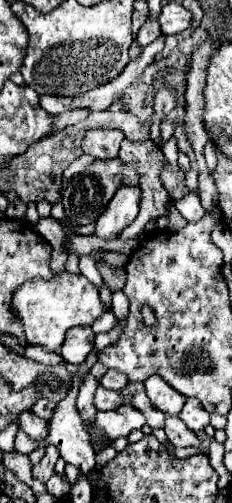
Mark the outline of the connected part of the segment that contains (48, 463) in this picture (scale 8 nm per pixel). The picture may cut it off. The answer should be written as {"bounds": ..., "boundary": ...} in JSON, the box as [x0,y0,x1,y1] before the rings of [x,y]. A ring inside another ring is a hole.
{"bounds":[32,444,59,482],"boundary":[[[49,444],[47,454],[43,456],[43,460],[32,468],[33,478],[39,480],[39,482],[47,482],[54,475],[57,458],[59,458],[59,450],[53,444]]]}

